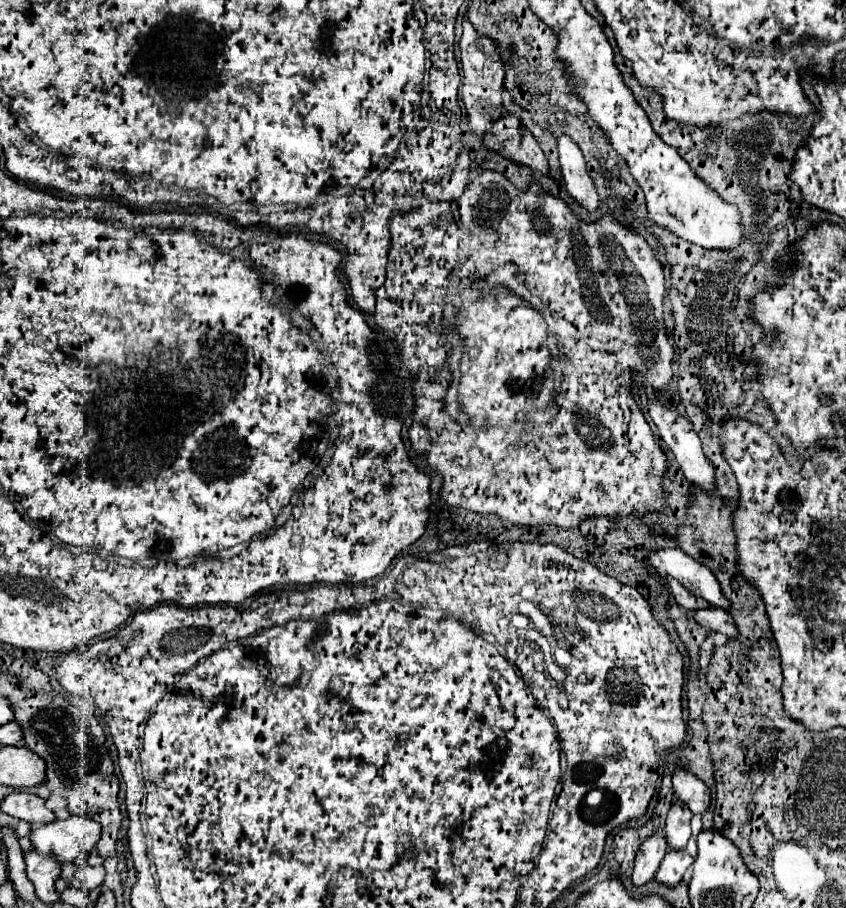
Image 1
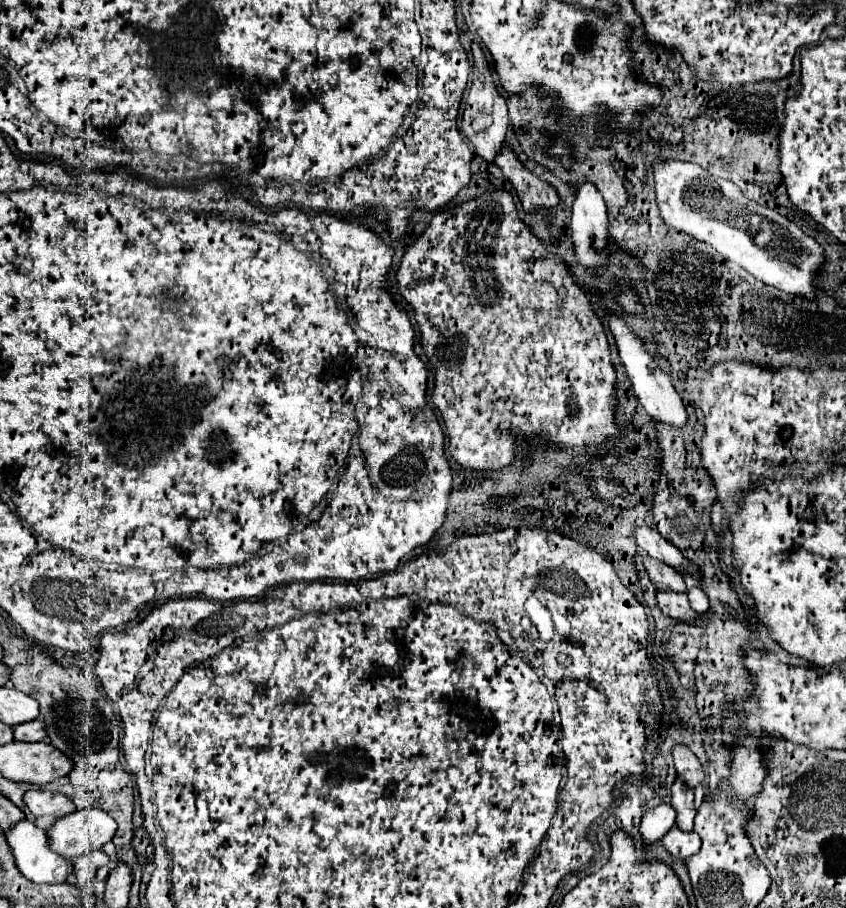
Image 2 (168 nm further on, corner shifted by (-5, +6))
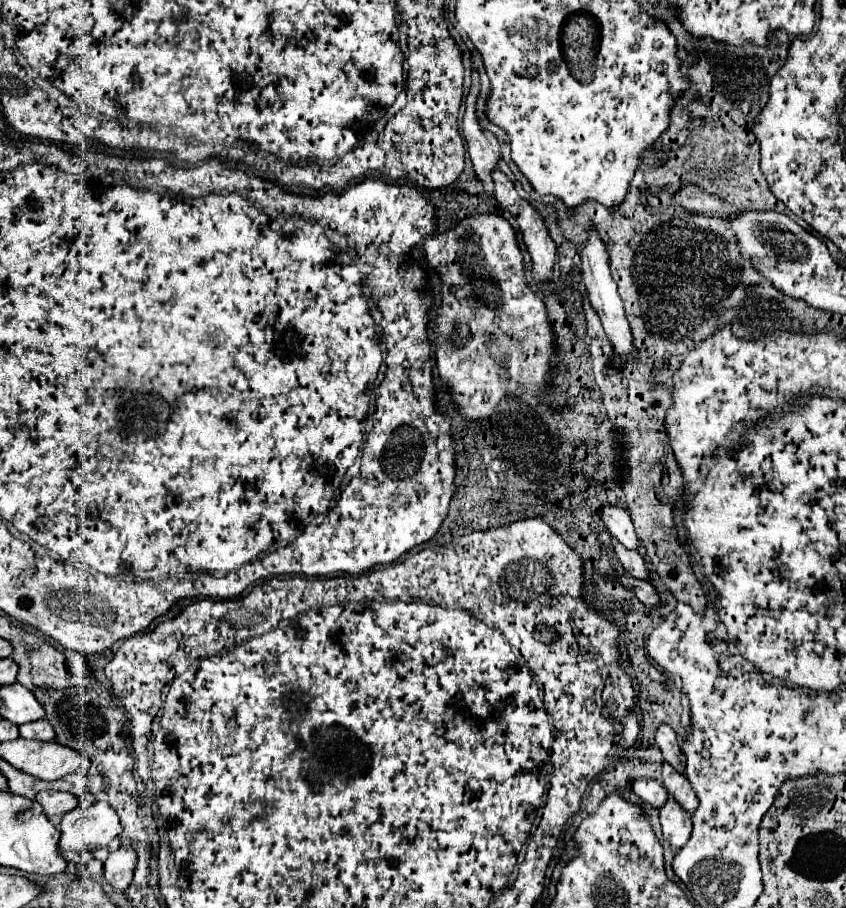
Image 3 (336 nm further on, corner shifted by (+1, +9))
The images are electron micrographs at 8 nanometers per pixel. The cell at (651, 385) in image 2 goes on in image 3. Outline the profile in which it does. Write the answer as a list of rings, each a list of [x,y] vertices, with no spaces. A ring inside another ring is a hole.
[[[590,230],[588,242],[582,246],[582,252],[580,252],[580,276],[584,278],[584,284],[586,284],[590,302],[592,302],[592,306],[598,310],[600,320],[602,320],[602,326],[604,326],[604,332],[608,334],[608,340],[612,342],[614,350],[616,350],[618,354],[622,354],[622,356],[636,354],[636,348],[632,346],[632,334],[630,334],[630,328],[628,328],[628,322],[626,322],[626,316],[624,316],[624,306],[622,306],[622,300],[620,300],[620,296],[618,296],[616,282],[614,282],[612,276],[610,276],[608,252],[604,250],[604,244],[602,244],[602,240],[598,238],[596,230]]]

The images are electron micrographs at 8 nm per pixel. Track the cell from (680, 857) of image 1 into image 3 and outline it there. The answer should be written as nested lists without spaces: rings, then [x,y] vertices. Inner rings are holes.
[[[668,798],[668,802],[660,808],[660,824],[664,838],[672,844],[672,850],[680,850],[688,842],[692,820],[690,814],[674,798]]]

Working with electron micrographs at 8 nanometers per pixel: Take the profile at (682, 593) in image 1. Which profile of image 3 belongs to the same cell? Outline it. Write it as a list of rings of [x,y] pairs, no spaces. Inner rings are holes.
[[[614,542],[614,554],[620,560],[620,564],[624,566],[624,570],[630,576],[636,576],[640,580],[648,578],[648,570],[644,566],[644,558],[638,554],[638,550],[628,550],[624,546],[620,546],[618,542]]]

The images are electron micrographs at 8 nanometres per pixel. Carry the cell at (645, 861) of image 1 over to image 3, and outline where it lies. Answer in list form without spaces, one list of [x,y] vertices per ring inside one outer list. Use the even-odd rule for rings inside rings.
[[[636,778],[636,780],[632,782],[632,790],[634,790],[634,794],[636,794],[640,800],[644,800],[644,802],[656,806],[656,808],[662,806],[662,804],[668,800],[668,792],[666,792],[664,784],[658,782],[658,780]]]

